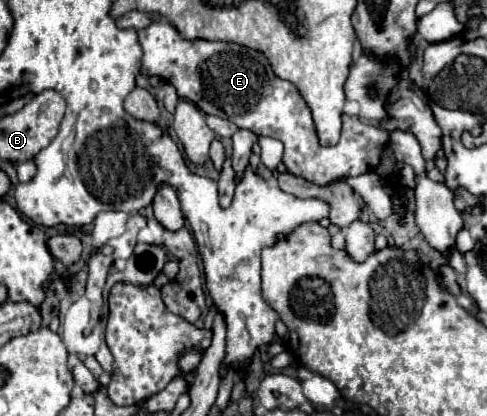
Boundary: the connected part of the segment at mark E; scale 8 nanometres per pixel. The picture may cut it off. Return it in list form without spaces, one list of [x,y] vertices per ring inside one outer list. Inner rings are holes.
[[[155,21],[141,29],[139,43],[143,47],[143,75],[157,75],[169,81],[179,97],[195,103],[207,115],[229,119],[255,135],[279,139],[285,145],[283,163],[287,171],[311,183],[325,185],[373,171],[379,165],[381,151],[389,143],[389,133],[385,129],[361,123],[359,117],[343,113],[339,143],[328,147],[319,145],[311,111],[301,93],[293,83],[277,77],[267,57],[255,49],[225,41],[189,41],[167,21]]]

